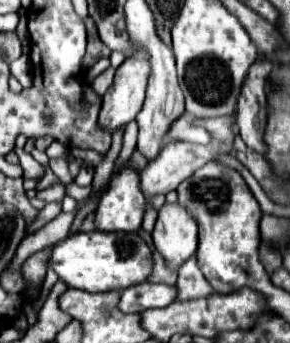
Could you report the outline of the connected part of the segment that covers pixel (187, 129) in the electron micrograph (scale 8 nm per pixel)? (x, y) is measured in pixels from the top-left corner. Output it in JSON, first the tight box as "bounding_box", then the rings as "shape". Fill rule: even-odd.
{"bounding_box":[165,113,211,145],"shape":[[[183,113],[181,117],[175,119],[175,123],[171,123],[169,131],[165,133],[165,143],[169,141],[189,141],[189,143],[207,145],[207,141],[211,141],[211,135],[207,133],[207,129],[201,129],[199,125],[195,125],[187,113]]]}

